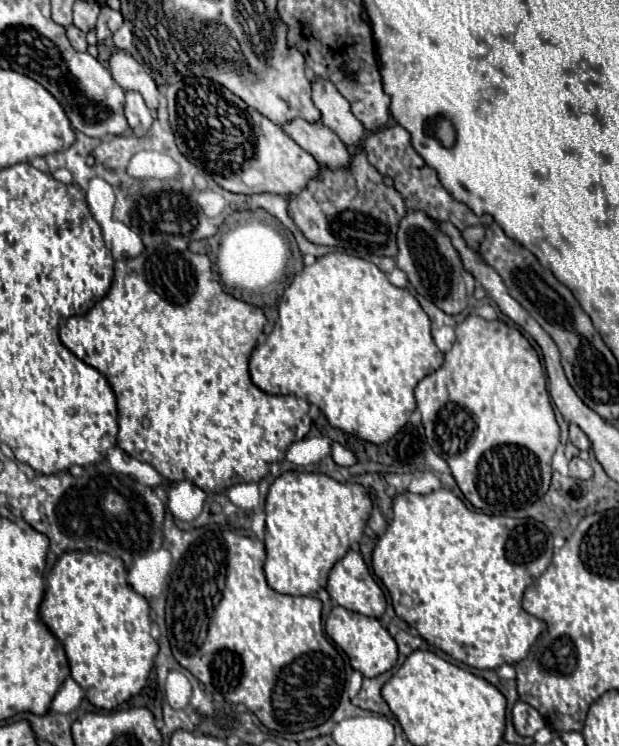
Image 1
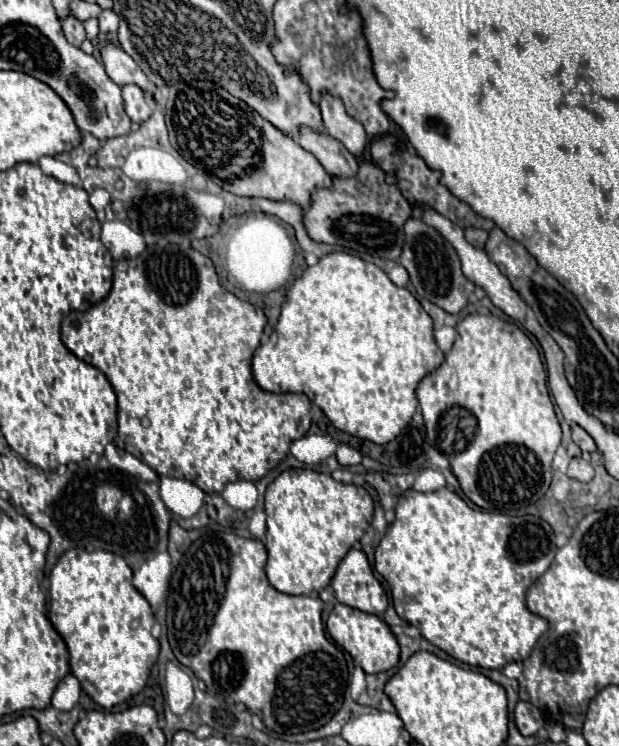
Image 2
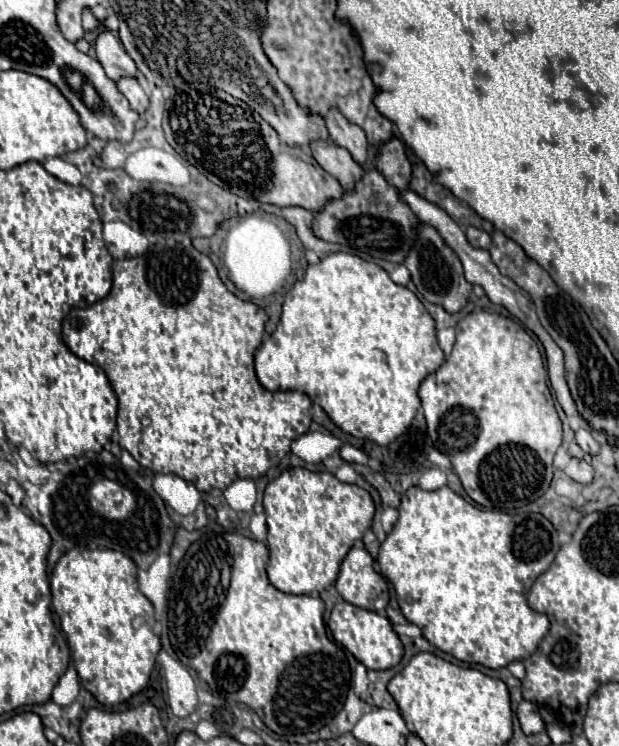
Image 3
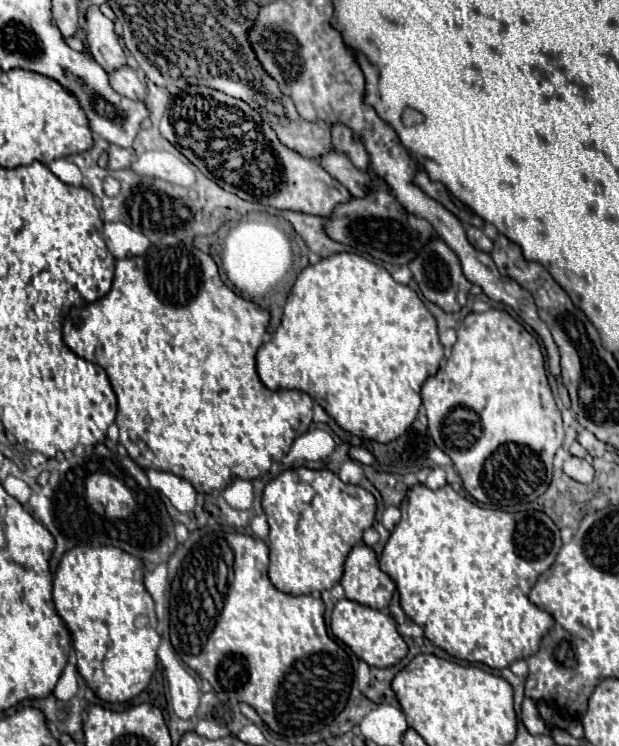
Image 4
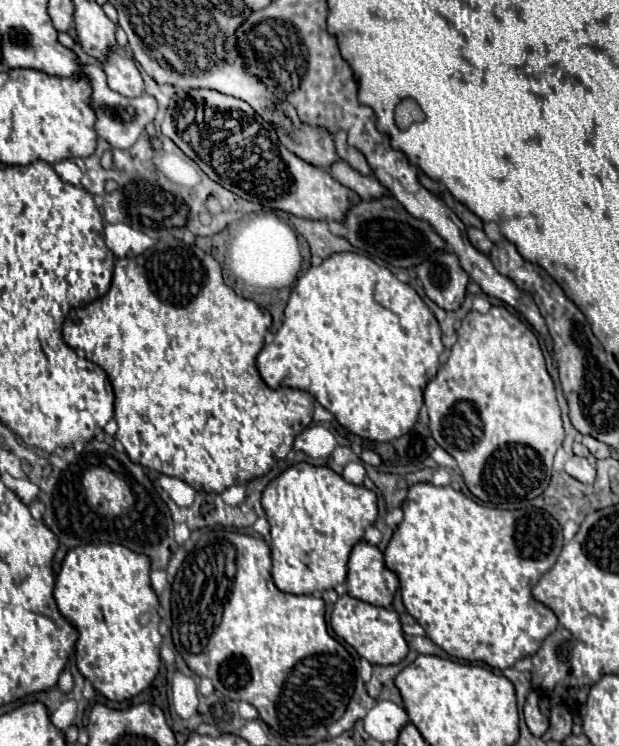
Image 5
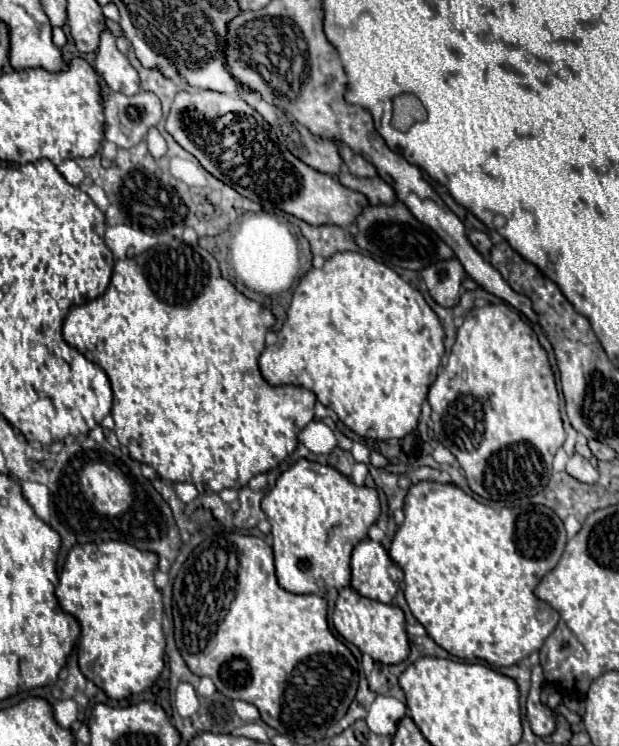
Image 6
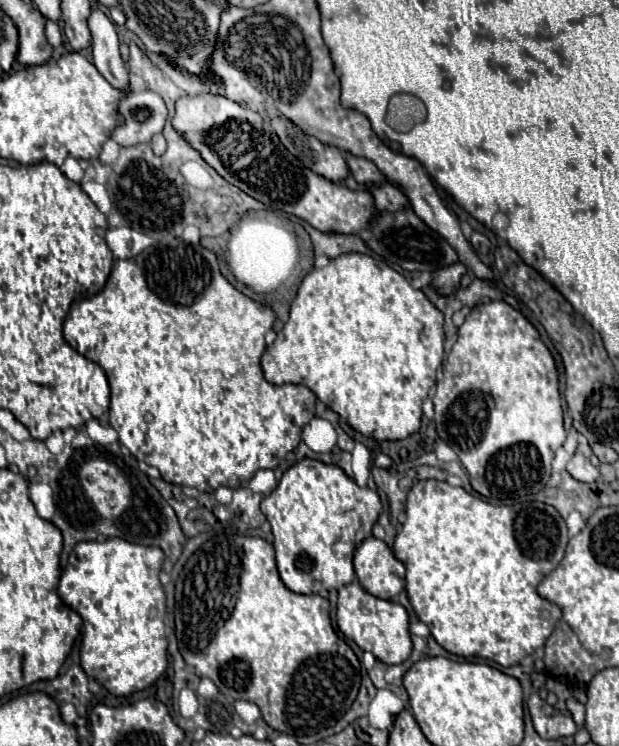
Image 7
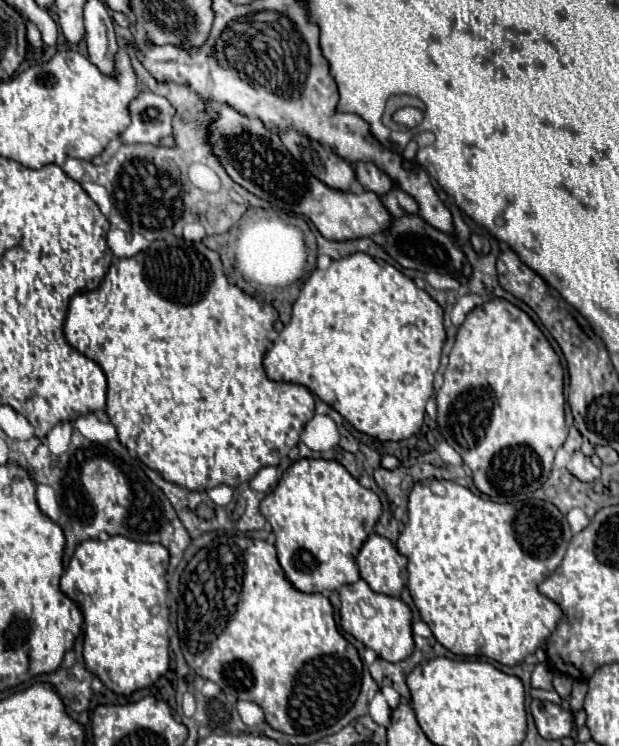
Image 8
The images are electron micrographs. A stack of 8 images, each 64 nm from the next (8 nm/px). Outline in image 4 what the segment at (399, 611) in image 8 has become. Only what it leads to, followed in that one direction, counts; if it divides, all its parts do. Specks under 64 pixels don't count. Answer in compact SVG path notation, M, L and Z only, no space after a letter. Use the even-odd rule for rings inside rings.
M346 598L336 602L336 606L332 610L330 628L332 628L332 634L340 642L344 642L368 666L376 666L376 668L394 666L408 652L408 646L404 644L402 636L396 632L396 622L394 622L394 618L390 614L368 608L368 606L362 606L358 602L352 602L352 600L346 600Z

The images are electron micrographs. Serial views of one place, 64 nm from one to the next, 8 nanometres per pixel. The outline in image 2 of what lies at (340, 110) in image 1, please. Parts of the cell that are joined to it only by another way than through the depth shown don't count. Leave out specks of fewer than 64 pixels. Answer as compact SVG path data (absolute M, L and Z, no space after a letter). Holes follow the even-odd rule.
M324 92L318 106L322 110L326 132L330 136L334 136L336 140L340 140L356 158L360 158L364 154L366 142L368 142L364 126L358 120L354 120L352 116L348 116L344 102L338 96Z

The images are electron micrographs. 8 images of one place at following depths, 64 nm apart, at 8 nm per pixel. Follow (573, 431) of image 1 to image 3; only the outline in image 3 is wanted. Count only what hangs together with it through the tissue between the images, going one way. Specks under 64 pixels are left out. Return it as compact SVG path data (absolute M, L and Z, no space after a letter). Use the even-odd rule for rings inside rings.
M578 428L576 430L576 442L578 446L588 452L588 454L598 454L600 452L600 442L594 438L594 434L588 430L588 428Z

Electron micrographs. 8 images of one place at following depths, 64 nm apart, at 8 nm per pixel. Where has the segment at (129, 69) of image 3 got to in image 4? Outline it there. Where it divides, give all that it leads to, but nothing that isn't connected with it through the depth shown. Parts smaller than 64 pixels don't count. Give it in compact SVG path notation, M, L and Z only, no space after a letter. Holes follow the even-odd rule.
M96 6L88 8L84 30L88 34L88 50L108 74L112 74L116 68L128 66L128 56L122 48L120 38L114 34L112 20L108 20Z

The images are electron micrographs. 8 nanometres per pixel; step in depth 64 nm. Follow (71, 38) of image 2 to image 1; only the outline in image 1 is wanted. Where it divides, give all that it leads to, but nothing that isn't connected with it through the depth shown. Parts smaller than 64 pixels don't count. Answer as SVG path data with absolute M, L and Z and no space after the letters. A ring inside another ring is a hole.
M68 26L66 28L66 34L68 34L68 40L70 40L70 44L72 44L74 50L86 52L88 44L86 44L86 34L84 32L80 32L76 26Z

